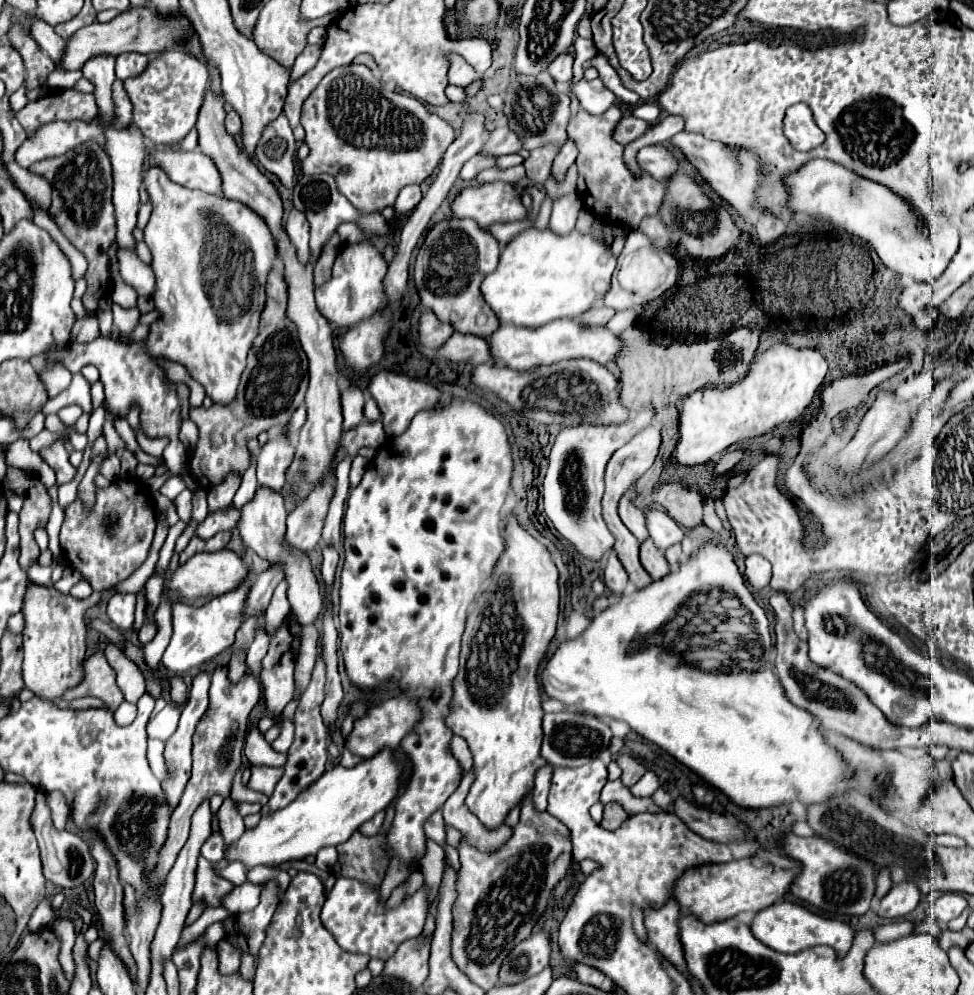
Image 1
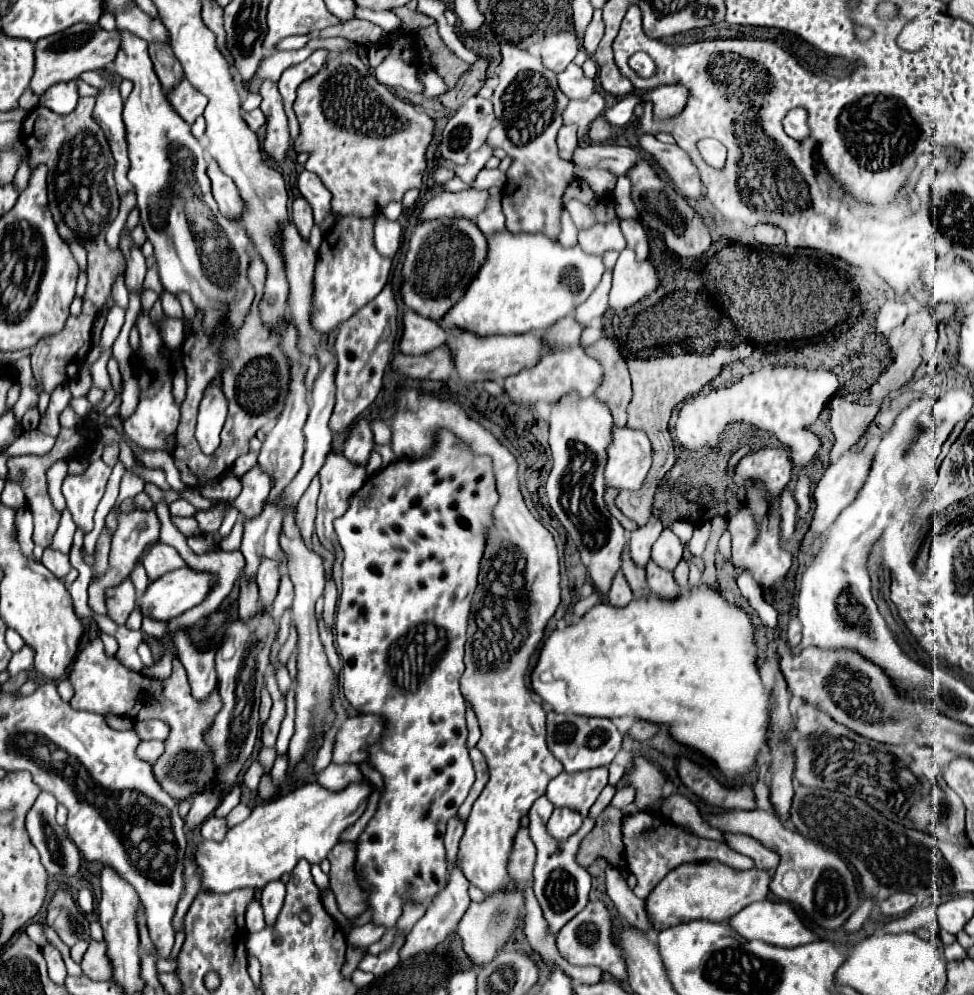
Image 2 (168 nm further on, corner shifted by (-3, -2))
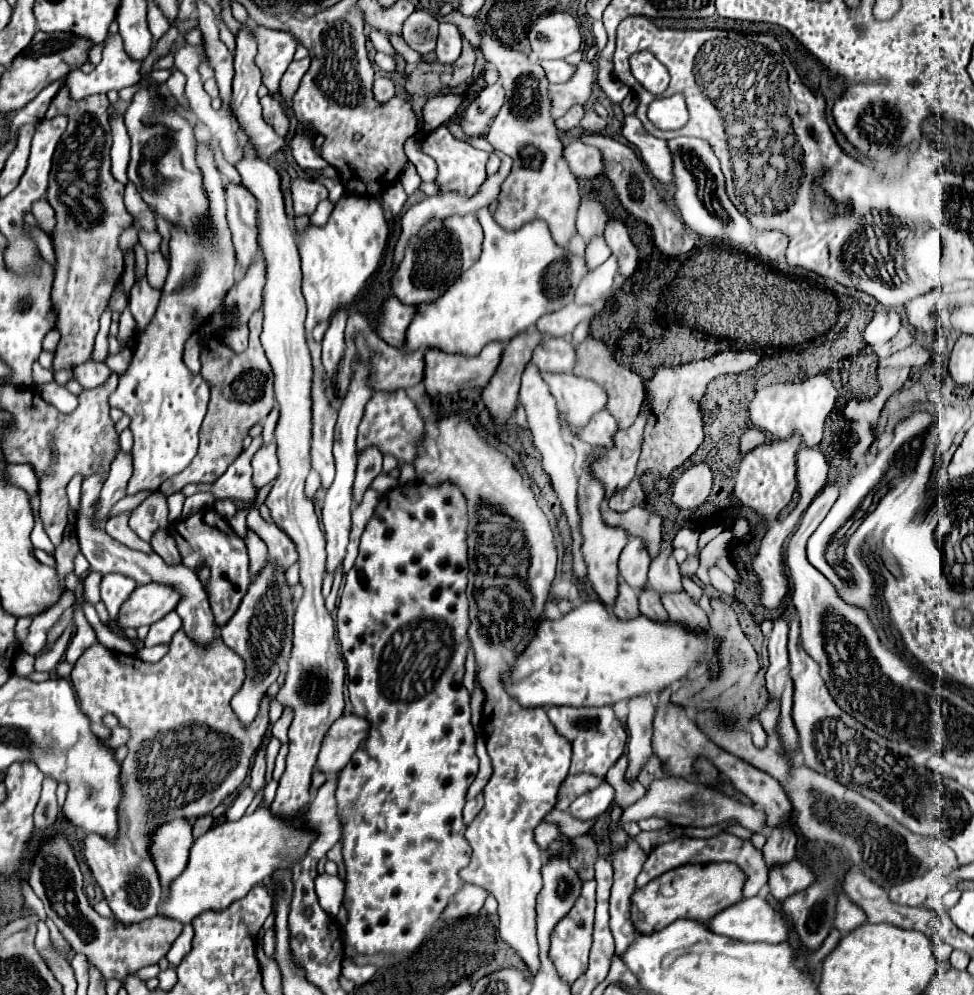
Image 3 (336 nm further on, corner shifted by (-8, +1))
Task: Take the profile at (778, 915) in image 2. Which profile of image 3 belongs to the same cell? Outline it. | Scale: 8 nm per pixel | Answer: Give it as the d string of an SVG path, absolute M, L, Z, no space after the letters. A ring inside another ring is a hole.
M763 897L739 901L739 905L733 905L713 917L709 927L719 935L727 935L737 941L783 943L789 937L787 919Z

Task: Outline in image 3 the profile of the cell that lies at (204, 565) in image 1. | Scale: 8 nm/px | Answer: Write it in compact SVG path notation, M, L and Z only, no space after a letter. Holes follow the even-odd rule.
M147 583L139 585L135 593L131 593L129 601L123 603L123 609L119 611L119 627L141 627L151 625L165 617L169 611L173 611L179 601L181 593L165 583Z

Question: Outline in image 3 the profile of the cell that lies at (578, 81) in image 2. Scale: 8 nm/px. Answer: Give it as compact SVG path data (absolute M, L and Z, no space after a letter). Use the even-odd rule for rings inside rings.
M543 61L541 67L545 69L549 83L565 83L575 75L575 69L577 69L567 61Z

